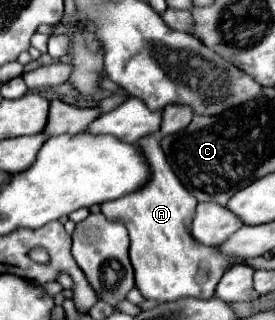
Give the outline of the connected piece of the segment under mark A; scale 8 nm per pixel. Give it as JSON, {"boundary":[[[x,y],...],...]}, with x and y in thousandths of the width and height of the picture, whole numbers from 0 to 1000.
{"boundary":[[[567,419],[502,438],[502,469],[545,519],[545,563],[444,619],[371,638],[371,669],[393,688],[436,688],[473,731],[473,813],[495,850],[495,900],[538,938],[618,944],[662,925],[764,931],[800,881],[822,831],[851,819],[807,800],[778,769],[742,769],[691,731],[713,619],[655,575],[582,463]]]}

